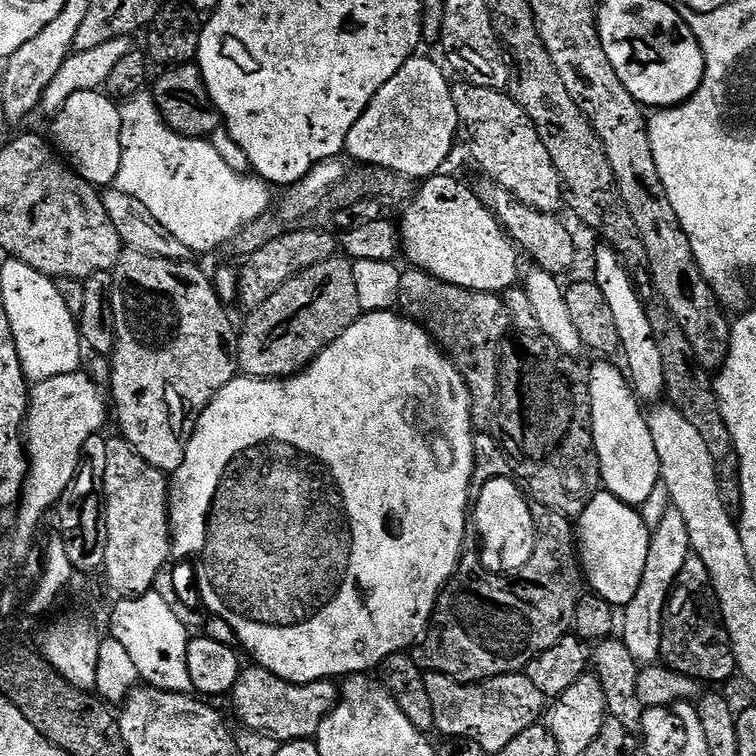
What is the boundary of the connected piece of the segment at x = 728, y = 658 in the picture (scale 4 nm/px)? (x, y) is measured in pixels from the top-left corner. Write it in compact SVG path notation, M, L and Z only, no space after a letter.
M694 554L688 556L682 570L678 570L676 585L664 607L660 660L671 671L686 674L708 686L720 686L723 680L737 675L732 643L720 613L710 570L706 570L706 562Z

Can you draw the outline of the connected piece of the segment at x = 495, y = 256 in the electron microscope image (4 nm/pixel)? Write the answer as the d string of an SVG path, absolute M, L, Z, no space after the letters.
M444 175L430 176L423 181L417 187L416 197L404 209L402 213L404 221L399 221L398 224L403 255L405 257L408 255L407 263L411 267L420 268L442 282L450 282L454 286L462 286L466 290L502 294L521 279L521 253L513 244L508 233L496 221L495 214L488 209L488 205L484 203L483 199L477 193L475 196L462 181Z

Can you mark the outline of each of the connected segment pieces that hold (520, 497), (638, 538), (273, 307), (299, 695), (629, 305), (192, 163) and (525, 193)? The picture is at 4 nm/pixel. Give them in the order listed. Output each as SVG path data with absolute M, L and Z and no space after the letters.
M507 475L496 476L487 480L477 491L478 498L474 500L472 508L472 520L474 528L478 530L482 542L482 550L478 562L481 567L496 575L515 575L535 555L538 533L536 530L535 513L531 512L531 503L527 500L519 483Z
M601 490L580 511L574 528L583 579L593 593L613 606L629 604L638 594L642 570L646 570L646 554L650 554L652 534L641 513L633 505L622 502L613 492Z
M333 258L310 270L300 272L292 280L287 280L274 295L260 308L251 309L244 328L239 329L238 368L243 375L254 376L258 380L278 380L297 376L303 372L312 359L326 346L330 346L362 313L358 302L358 290L354 286L353 261L347 258Z
M259 666L245 667L230 693L232 708L249 732L265 732L281 742L306 740L316 731L335 706L338 688L331 679L315 680L309 684L291 684L278 678L270 670Z
M600 246L597 250L594 282L602 290L606 303L610 305L610 311L614 313L614 326L618 326L620 352L628 363L626 375L633 392L644 402L656 400L659 396L661 399L665 395L662 353L658 351L658 342L654 342L654 330L650 330L650 318L646 318L644 303L640 301L633 277L613 248Z
M143 90L119 105L121 169L115 191L138 198L146 210L193 254L231 245L239 232L269 211L269 185L255 174L230 170L226 158L207 139L191 140L166 126L151 91Z
M467 82L452 84L454 106L458 110L458 136L468 147L472 160L488 175L493 184L502 186L524 202L542 212L559 213L562 208L562 181L552 164L550 150L542 146L538 130L518 102L507 91L483 88Z

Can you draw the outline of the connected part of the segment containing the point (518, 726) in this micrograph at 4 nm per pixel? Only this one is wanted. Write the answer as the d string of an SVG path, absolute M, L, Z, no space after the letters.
M437 672L425 675L426 691L430 694L430 703L434 706L435 731L441 732L444 738L459 738L473 740L482 746L489 754L499 754L503 748L510 746L522 730L532 727L545 715L546 697L534 682L530 682L527 674L513 674L510 676L495 676L492 680L481 680L478 684L460 684L449 676Z

